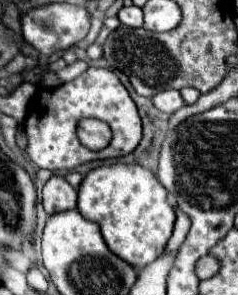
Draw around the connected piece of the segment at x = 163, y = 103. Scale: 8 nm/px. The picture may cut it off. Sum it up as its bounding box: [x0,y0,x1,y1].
[152,90,184,114]

